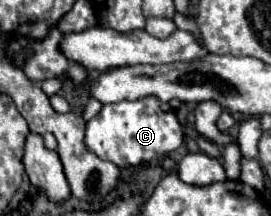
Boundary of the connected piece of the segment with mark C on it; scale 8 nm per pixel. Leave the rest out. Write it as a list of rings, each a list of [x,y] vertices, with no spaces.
[[[144,97],[138,101],[120,101],[104,105],[102,111],[86,123],[86,145],[104,161],[112,161],[118,167],[140,165],[156,157],[164,157],[178,149],[184,141],[182,125],[168,103],[160,103],[156,97]]]

